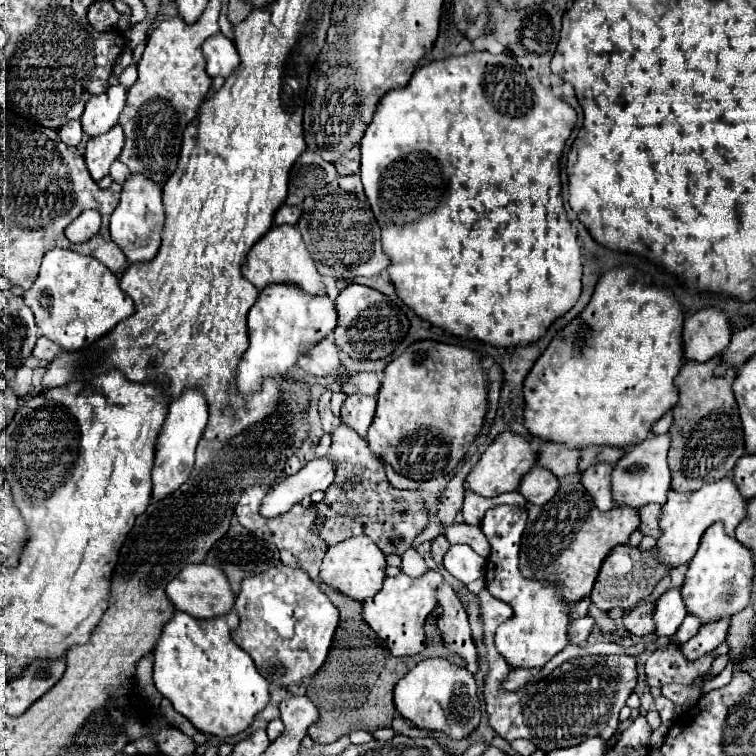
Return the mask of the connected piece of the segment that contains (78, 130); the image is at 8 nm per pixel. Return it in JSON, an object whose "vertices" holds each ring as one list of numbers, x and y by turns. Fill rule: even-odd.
{"vertices":[[72,120,72,122,66,122,60,130,60,140,68,146,78,146,80,144,80,138,82,138,82,126,80,126,80,120]]}

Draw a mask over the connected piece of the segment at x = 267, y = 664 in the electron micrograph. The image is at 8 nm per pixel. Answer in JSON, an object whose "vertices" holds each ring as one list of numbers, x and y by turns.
{"vertices":[[284,564,244,578,234,610,240,616,240,626,232,632,232,640,252,656,258,672,278,686,290,686,314,676,328,656,338,626,338,608,318,584,300,568]]}

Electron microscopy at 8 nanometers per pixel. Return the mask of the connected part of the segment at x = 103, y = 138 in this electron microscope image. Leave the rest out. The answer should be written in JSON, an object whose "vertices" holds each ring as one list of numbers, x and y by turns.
{"vertices":[[114,126,112,130,108,130,106,134,94,136,88,140,86,146,86,166,92,174,92,178,98,182,104,176,108,176,110,164,120,156,124,148,124,132,122,126]]}

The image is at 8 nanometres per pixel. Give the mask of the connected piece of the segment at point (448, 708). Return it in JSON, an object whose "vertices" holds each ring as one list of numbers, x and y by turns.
{"vertices":[[430,658,416,664,394,688,394,706,416,728,444,732,450,740,468,738,480,724,480,700,474,676,446,658]]}

